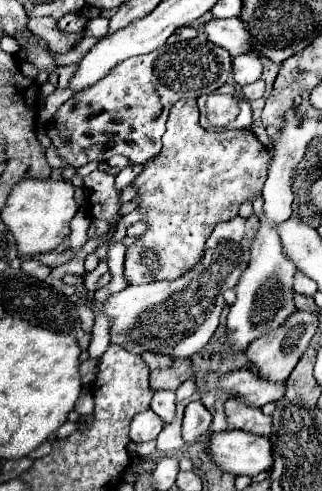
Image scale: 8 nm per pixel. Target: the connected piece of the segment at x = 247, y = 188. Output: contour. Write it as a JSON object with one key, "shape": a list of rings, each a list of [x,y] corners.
{"shape":[[[180,100],[174,104],[174,108],[170,110],[170,118],[166,122],[166,132],[162,136],[162,150],[156,158],[152,158],[150,162],[142,164],[144,170],[134,178],[132,186],[136,188],[136,200],[138,200],[138,208],[146,208],[146,214],[144,214],[144,222],[148,224],[148,230],[144,234],[138,236],[138,242],[134,242],[128,250],[126,250],[126,262],[124,262],[124,276],[130,284],[148,284],[148,282],[154,282],[154,280],[174,280],[178,276],[182,276],[186,270],[190,270],[202,256],[204,252],[204,242],[208,240],[208,236],[212,234],[214,226],[222,220],[230,220],[230,218],[236,218],[238,216],[238,208],[244,204],[244,202],[254,202],[254,198],[262,196],[262,186],[266,182],[266,174],[268,174],[268,164],[270,164],[270,156],[268,156],[268,150],[266,146],[262,146],[258,142],[258,138],[250,132],[250,130],[224,130],[224,132],[206,132],[200,124],[198,124],[198,106],[196,106],[196,100]]]}

